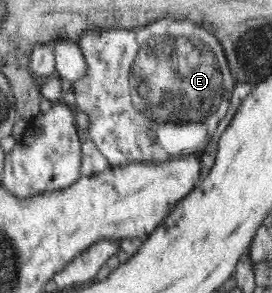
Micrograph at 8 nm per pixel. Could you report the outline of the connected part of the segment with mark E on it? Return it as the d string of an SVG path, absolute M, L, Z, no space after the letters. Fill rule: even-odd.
M156 21L156 25L152 27L133 28L133 29L103 29L102 32L87 32L83 34L78 47L84 54L84 60L88 64L86 75L82 79L78 79L72 83L74 92L76 92L76 108L75 110L83 111L89 117L88 137L100 153L113 166L124 166L133 162L166 162L180 157L186 157L190 153L197 153L203 150L211 133L217 127L218 121L225 116L230 107L230 98L234 89L234 77L230 74L230 68L222 45L214 39L214 35L210 35L208 31L194 27L190 21Z

